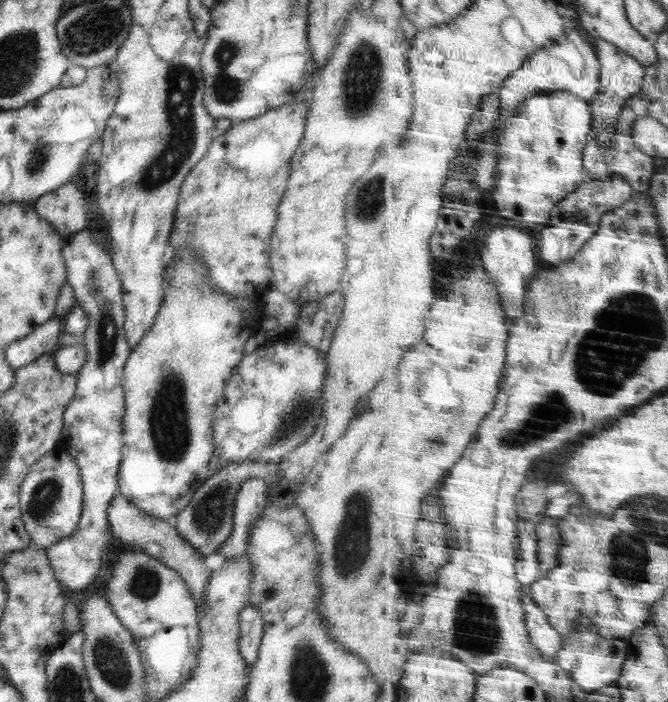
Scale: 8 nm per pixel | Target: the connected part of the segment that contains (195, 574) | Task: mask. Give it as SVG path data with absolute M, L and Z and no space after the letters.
M121 495L114 496L114 500L110 501L110 506L107 508L107 519L109 530L122 544L128 544L133 549L158 559L166 567L174 569L189 586L197 608L205 603L203 596L212 570L207 566L206 557L200 555L196 547L178 534L172 519L150 516Z

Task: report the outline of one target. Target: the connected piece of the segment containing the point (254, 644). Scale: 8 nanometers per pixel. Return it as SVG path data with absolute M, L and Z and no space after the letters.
M247 604L239 614L239 653L245 658L246 664L252 666L258 658L258 649L261 645L261 640L264 634L263 620L261 612L255 606Z

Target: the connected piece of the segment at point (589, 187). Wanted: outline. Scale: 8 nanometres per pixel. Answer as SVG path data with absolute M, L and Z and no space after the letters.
M623 176L584 182L558 204L556 216L562 219L570 214L583 214L597 231L603 216L624 206L635 193L635 188Z

